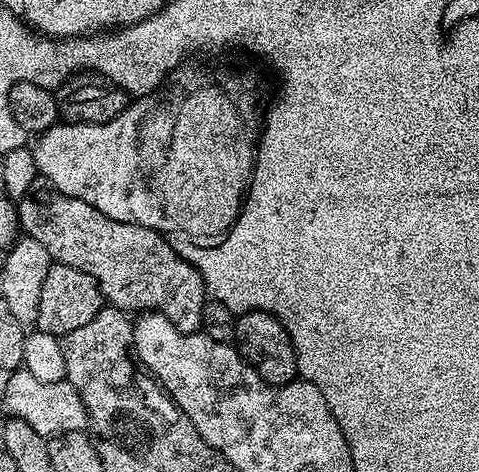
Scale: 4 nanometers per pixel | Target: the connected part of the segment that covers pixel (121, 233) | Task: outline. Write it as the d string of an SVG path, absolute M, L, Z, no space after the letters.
M36 178L36 181L25 190L24 197L18 200L18 215L21 229L30 238L42 242L42 246L46 246L55 263L74 266L90 274L90 278L98 282L100 293L111 307L129 314L160 312L166 318L170 318L170 322L178 330L201 331L202 310L206 299L202 274L198 274L191 259L183 260L176 253L177 249L169 244L155 227L118 222L109 216L101 216L100 211L94 206L90 206L84 200L62 194L62 190L58 190L43 178Z

